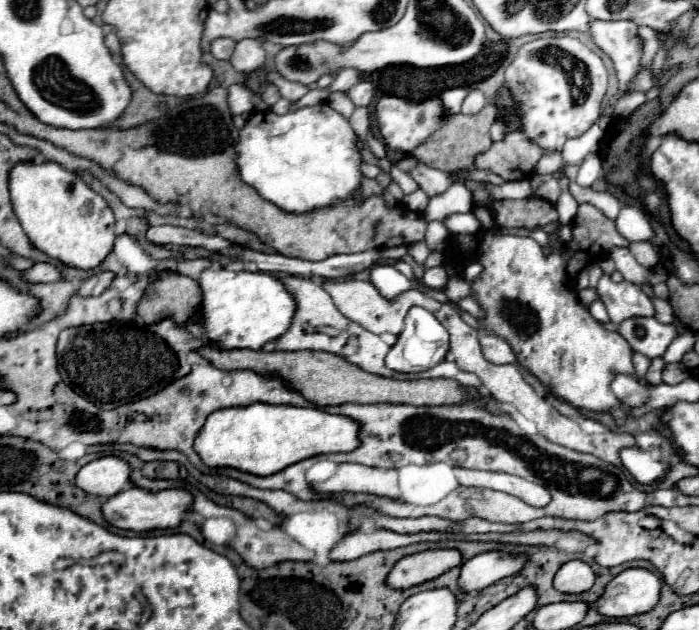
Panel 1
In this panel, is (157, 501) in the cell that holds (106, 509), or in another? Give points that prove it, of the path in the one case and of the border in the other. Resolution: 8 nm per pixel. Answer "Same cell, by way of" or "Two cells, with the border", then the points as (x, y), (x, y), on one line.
Same cell, by way of (143, 499)

